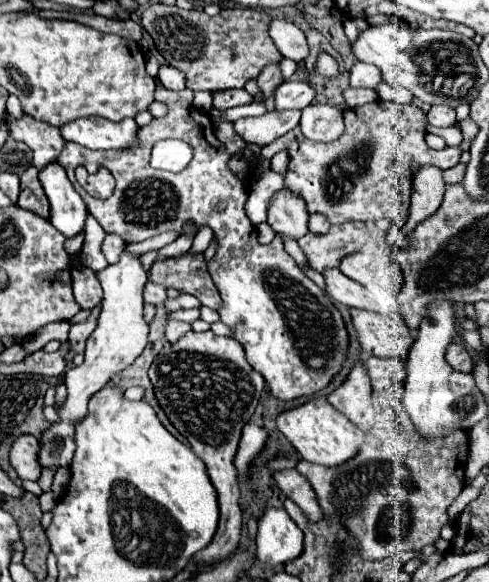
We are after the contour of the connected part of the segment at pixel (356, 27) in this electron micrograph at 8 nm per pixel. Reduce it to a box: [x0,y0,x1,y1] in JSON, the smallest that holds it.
[345,19,365,43]

